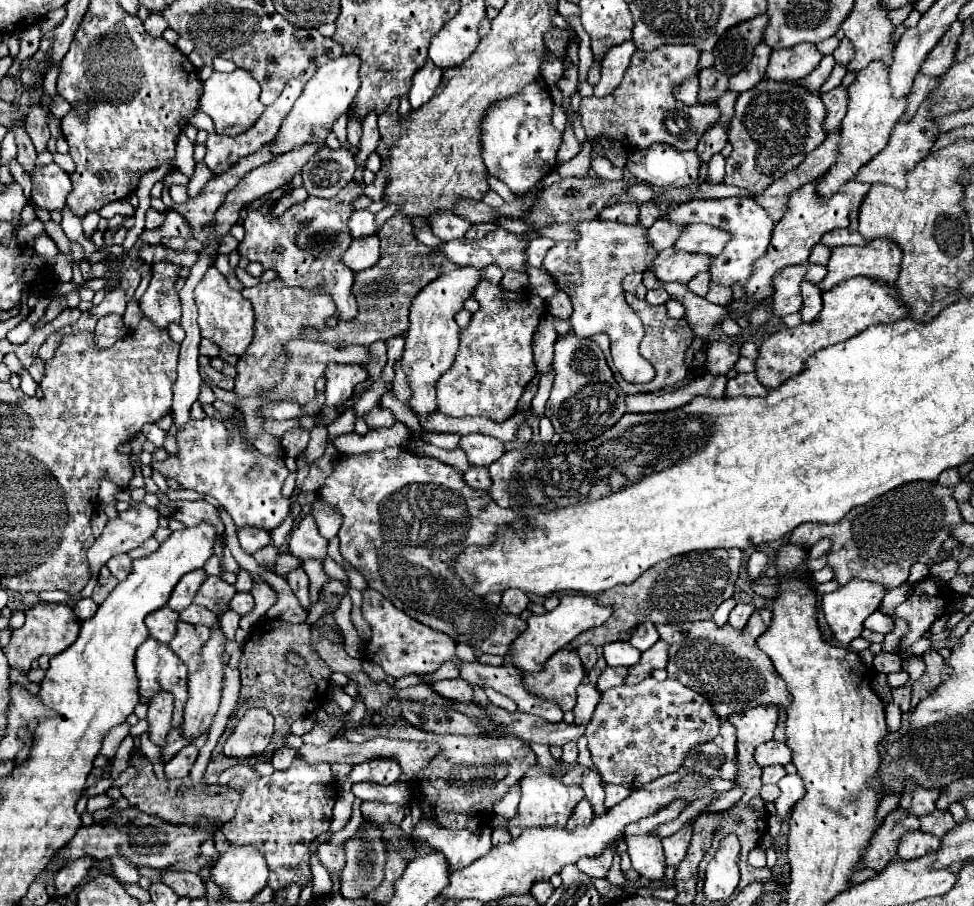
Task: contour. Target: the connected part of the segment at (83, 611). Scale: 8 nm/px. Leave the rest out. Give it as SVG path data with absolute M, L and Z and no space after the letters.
M82 598L82 600L76 602L76 616L78 616L80 620L92 618L92 616L96 614L96 610L98 610L98 604L92 602L92 598Z

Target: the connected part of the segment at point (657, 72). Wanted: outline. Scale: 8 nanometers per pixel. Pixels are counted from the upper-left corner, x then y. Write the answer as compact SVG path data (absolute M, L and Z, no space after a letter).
M662 46L652 54L634 54L624 80L606 98L582 98L580 114L582 126L588 140L594 142L598 136L606 136L624 142L632 150L644 150L654 142L664 142L676 150L694 150L702 134L716 124L720 110L716 102L686 106L672 96L672 88L686 76L698 74L700 52L694 46Z

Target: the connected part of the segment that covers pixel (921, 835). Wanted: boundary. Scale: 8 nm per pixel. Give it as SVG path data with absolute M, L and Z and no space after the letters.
M916 830L916 832L908 832L902 836L900 846L898 846L898 856L902 860L916 860L916 858L936 852L938 848L940 848L940 838L936 838L934 834Z

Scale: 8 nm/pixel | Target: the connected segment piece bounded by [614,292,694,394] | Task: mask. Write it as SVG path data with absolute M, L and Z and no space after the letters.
M626 292L624 294L626 302L638 312L638 316L642 318L644 322L644 338L640 342L640 354L654 366L656 370L656 376L652 382L648 384L630 384L630 382L624 382L624 378L620 378L618 372L614 372L616 376L616 382L620 384L620 388L626 392L626 394L638 394L638 392L654 392L654 390L662 390L662 388L672 388L676 384L680 384L686 374L688 374L688 368L684 364L684 352L688 350L692 338L694 338L694 332L692 328L686 324L686 320L674 320L666 314L666 306L652 306L648 304L646 300L638 300L636 294L632 292Z

